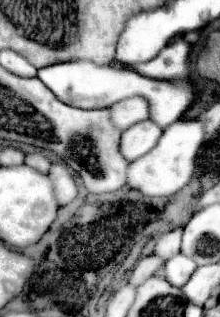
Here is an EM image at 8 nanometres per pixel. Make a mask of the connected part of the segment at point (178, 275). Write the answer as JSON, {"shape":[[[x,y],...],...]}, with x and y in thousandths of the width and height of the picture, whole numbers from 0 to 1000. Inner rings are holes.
{"shape":[[[809,798],[809,804],[791,804],[782,817],[755,823],[755,836],[745,836],[745,874],[755,874],[755,886],[773,899],[827,905],[864,880],[882,849],[891,849],[891,830],[873,817],[855,817],[845,804]]]}

